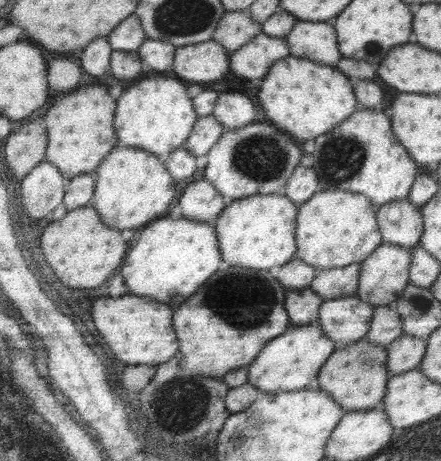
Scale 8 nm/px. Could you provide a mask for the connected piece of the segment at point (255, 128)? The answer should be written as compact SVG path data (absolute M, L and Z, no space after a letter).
M253 121L245 127L224 131L207 152L205 177L223 196L225 205L252 195L284 195L284 187L299 165L302 146L288 133L277 131L269 121Z

